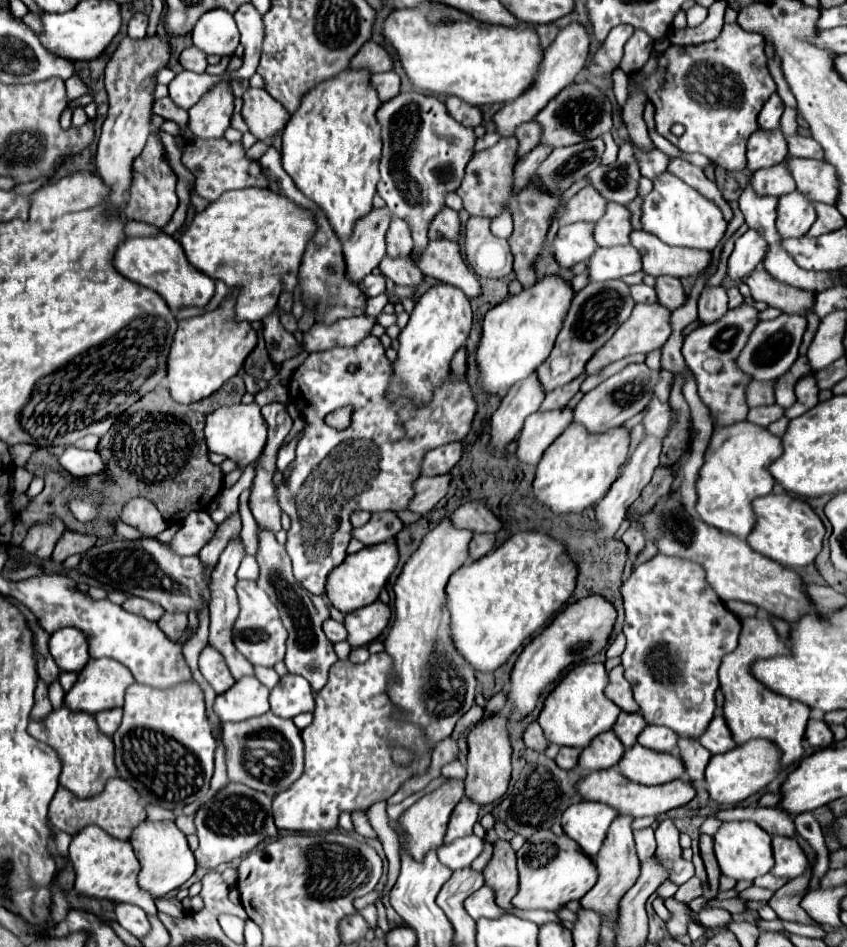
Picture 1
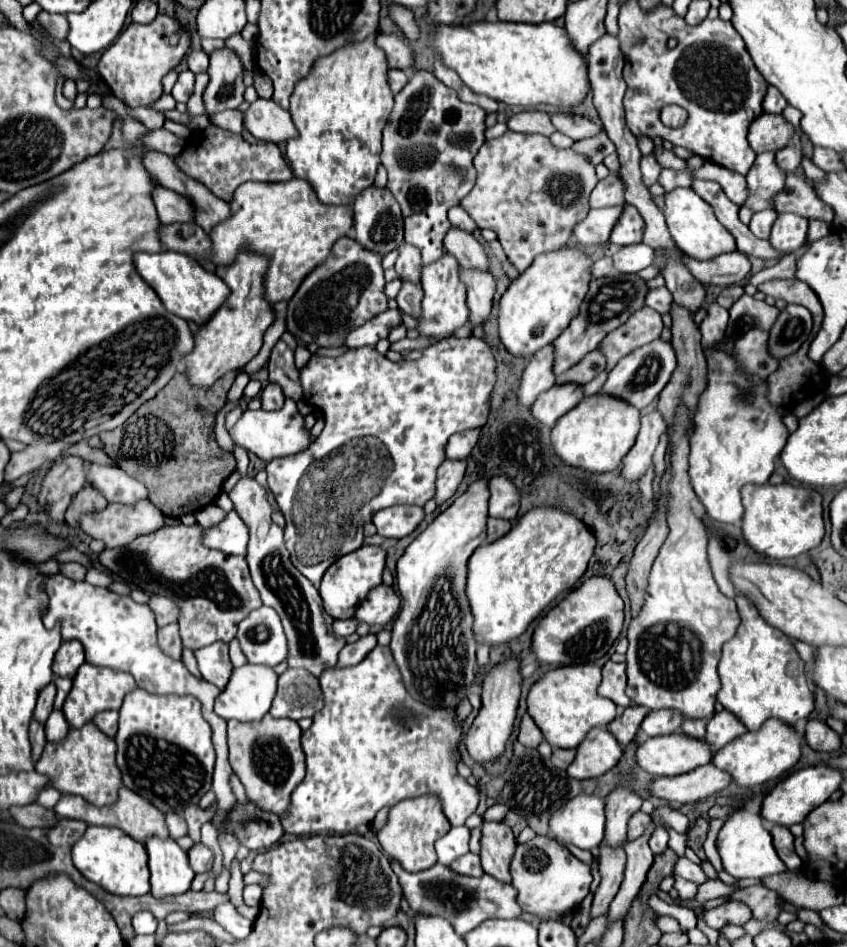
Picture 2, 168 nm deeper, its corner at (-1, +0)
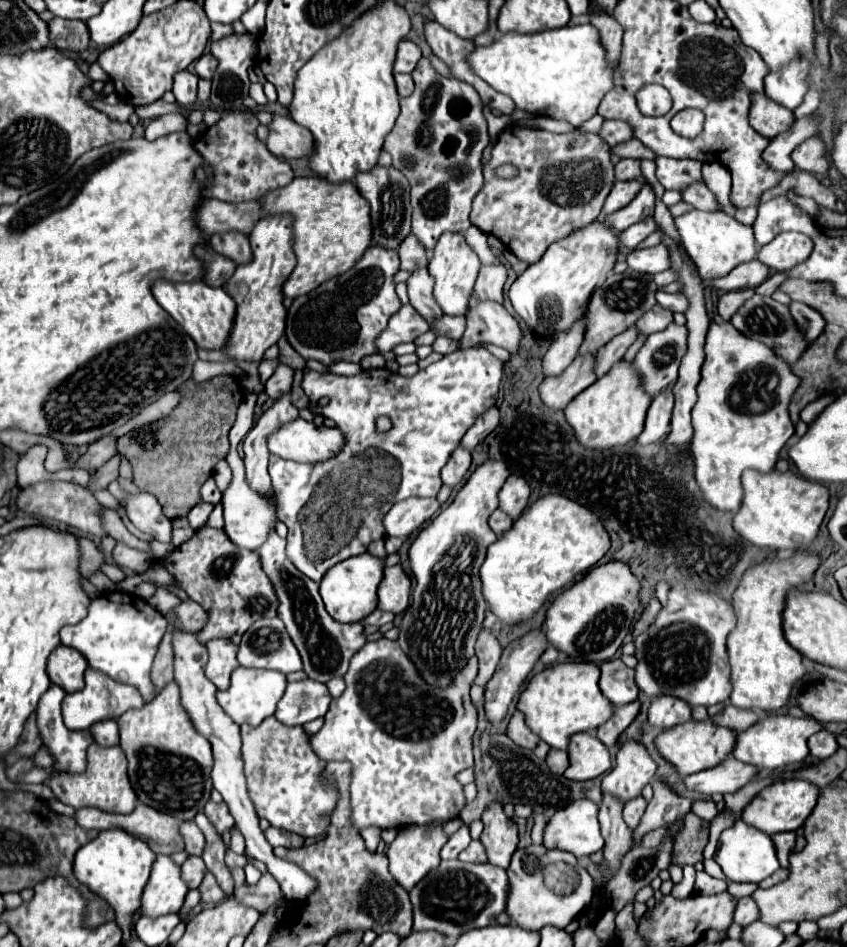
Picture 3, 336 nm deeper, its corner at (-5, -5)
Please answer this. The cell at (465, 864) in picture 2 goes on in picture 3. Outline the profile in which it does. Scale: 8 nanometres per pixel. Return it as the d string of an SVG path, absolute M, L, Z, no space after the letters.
M472 840L470 846L466 850L462 850L462 854L458 858L464 860L464 862L488 862L486 850L484 850L480 840Z

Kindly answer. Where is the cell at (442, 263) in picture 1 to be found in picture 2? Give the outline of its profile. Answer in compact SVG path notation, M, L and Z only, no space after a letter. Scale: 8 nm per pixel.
M460 267L460 277L468 289L470 325L480 325L490 315L496 281L490 273L482 273L476 269L462 269L462 267Z

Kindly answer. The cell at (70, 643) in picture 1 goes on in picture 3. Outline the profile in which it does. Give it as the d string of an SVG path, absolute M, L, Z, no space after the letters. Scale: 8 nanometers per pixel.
M58 646L54 654L50 654L48 676L56 686L62 686L66 692L78 692L84 686L84 670L88 668L86 658L68 646Z

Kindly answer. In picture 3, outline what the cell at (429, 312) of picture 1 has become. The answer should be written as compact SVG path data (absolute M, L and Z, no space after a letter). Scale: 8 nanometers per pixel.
M442 234L442 238L438 238L438 242L432 250L428 272L436 278L434 298L442 306L444 314L454 316L454 314L464 314L468 310L468 298L474 288L480 266L482 266L480 258L468 246L464 234Z

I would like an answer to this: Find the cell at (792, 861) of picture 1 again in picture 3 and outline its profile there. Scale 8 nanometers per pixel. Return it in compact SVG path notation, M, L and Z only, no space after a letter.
M778 832L772 836L772 842L776 846L776 856L782 868L788 868L788 858L794 850L794 842L796 842L796 834L794 832Z

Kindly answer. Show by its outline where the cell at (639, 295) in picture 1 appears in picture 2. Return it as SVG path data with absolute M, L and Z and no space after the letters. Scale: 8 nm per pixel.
M666 287L650 289L648 295L646 295L646 305L652 307L652 309L656 309L658 313L668 313L670 303L672 303L672 297L670 297L670 293L668 293Z

